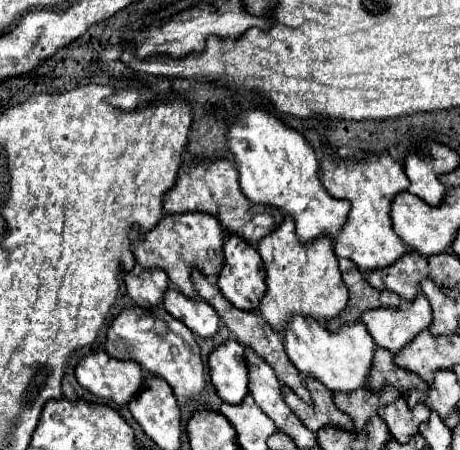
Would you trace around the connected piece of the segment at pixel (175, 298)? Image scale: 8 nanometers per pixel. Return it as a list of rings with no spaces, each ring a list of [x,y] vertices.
[[[169,288],[163,298],[163,308],[203,340],[213,338],[219,330],[217,312],[203,300],[189,300],[181,292]]]

